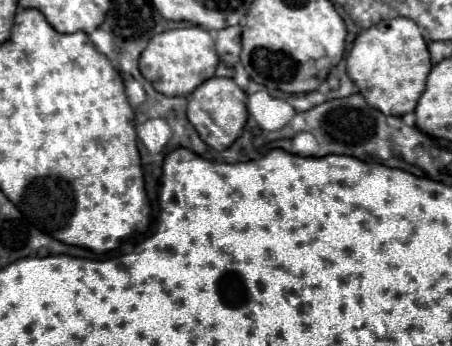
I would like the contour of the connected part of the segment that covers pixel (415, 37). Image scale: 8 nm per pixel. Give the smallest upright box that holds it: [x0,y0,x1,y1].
[346,17,432,117]

